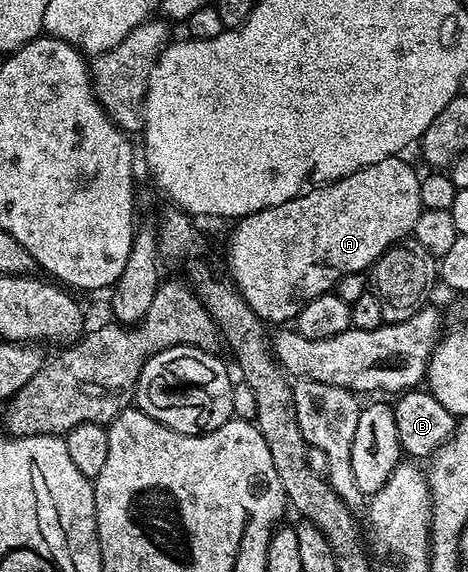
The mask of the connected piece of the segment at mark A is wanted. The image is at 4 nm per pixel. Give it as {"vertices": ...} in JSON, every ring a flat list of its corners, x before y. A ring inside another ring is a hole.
{"vertices":[[398,155,380,159,380,163,364,167,339,181,311,187,288,203,250,213,235,224,238,226,231,231,230,242,226,245,229,280,263,323,293,322,316,295,331,292,344,275,369,270,384,250,413,234,416,219,423,210,420,173,402,159]]}

